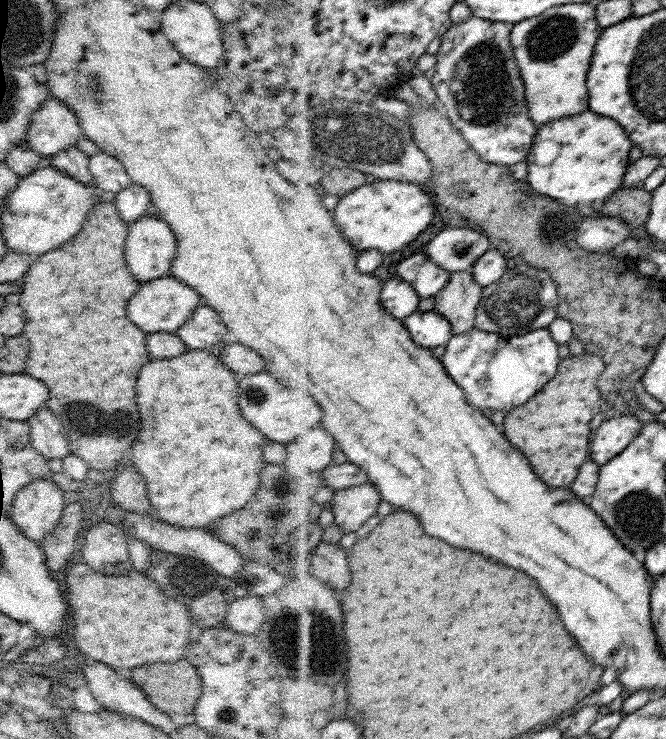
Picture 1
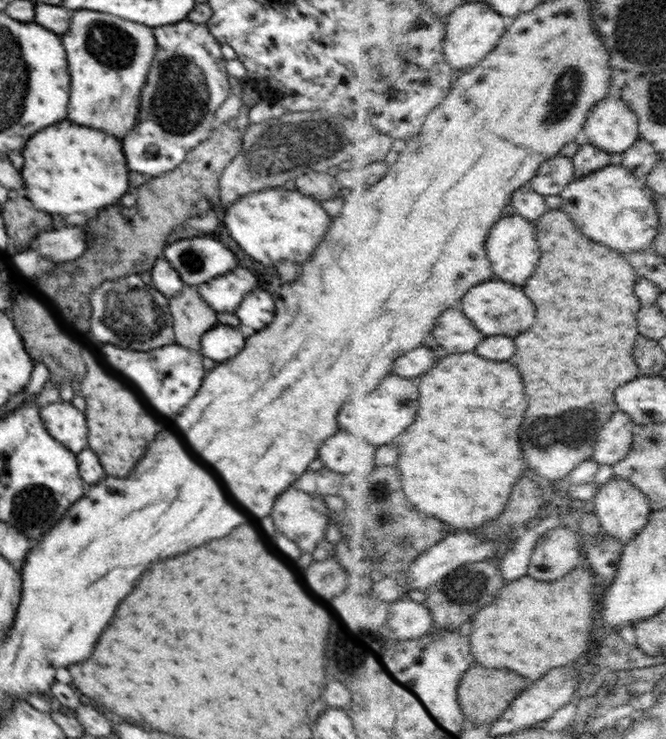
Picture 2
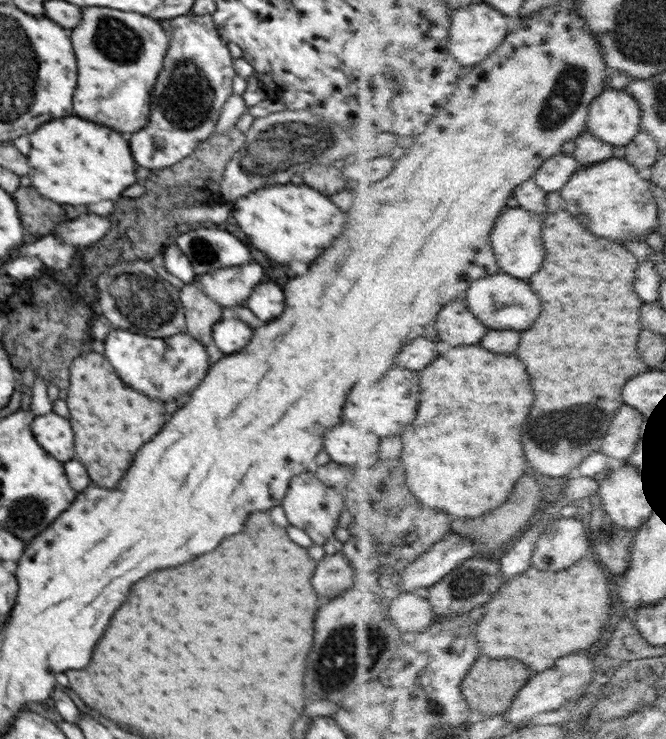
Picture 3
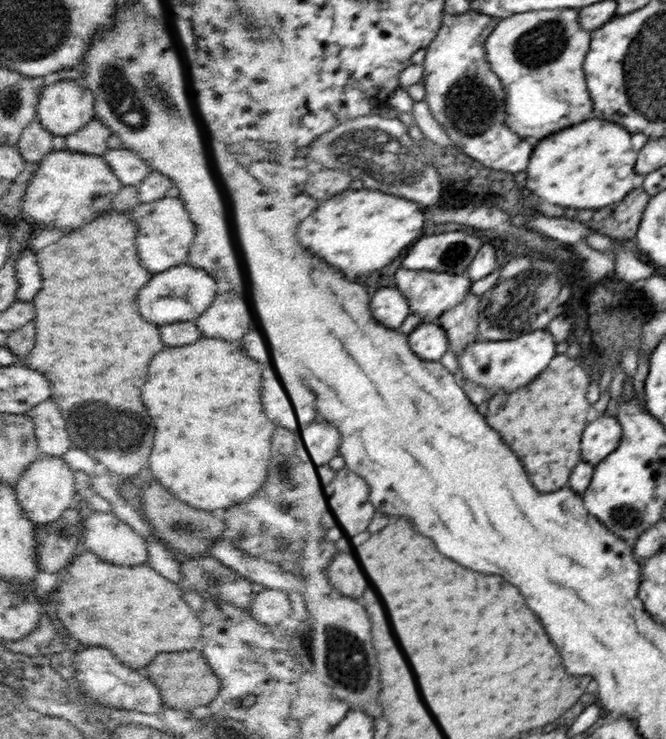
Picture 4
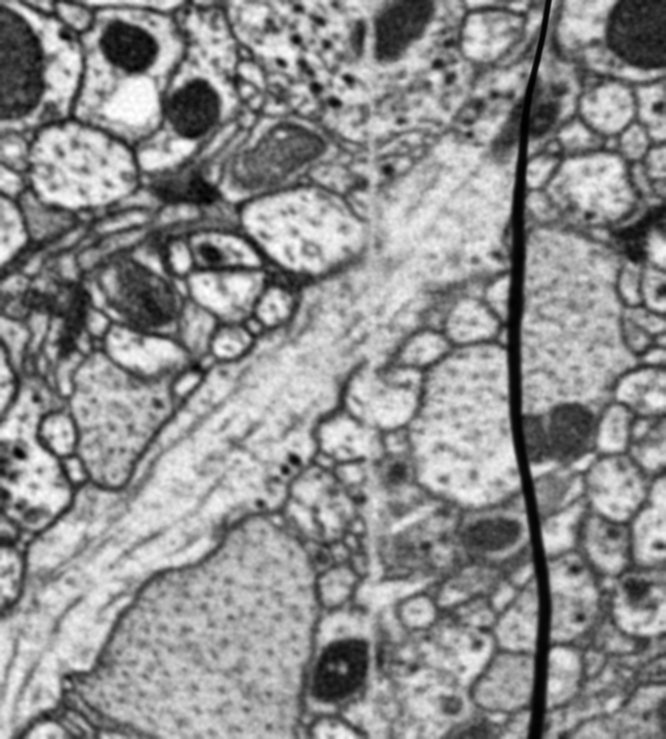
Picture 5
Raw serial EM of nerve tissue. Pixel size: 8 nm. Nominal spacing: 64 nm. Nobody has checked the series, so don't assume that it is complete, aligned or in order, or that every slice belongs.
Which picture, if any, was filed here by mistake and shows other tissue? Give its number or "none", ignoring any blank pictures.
none

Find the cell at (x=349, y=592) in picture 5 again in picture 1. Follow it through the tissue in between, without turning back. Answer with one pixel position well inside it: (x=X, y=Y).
(x=327, y=563)

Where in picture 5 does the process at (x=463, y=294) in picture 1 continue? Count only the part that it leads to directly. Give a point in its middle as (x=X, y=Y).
(x=197, y=326)

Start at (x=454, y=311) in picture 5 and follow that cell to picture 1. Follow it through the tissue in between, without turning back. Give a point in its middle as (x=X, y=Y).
(x=200, y=328)

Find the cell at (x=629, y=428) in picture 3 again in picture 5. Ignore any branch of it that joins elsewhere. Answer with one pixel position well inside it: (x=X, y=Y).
(x=616, y=430)

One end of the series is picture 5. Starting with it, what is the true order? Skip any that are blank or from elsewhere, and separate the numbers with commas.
5, 4, 3, 2, 1

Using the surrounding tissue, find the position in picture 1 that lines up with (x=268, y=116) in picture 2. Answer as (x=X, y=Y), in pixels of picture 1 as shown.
(x=392, y=111)

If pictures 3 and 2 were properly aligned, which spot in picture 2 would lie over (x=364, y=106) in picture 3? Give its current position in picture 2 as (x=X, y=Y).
(x=361, y=109)

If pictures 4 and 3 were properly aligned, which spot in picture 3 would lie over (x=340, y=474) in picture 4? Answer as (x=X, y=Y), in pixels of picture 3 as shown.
(x=316, y=471)

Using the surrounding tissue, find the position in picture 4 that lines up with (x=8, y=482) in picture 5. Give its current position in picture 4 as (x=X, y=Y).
(x=650, y=486)

